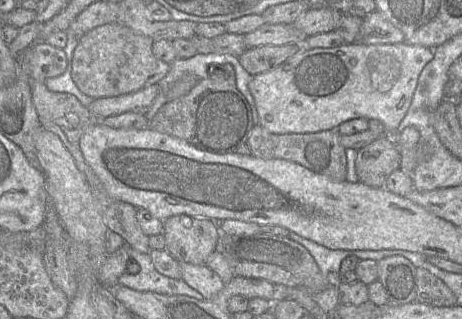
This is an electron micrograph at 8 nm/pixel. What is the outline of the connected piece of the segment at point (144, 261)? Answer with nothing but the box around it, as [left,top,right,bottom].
[118,248,204,300]

